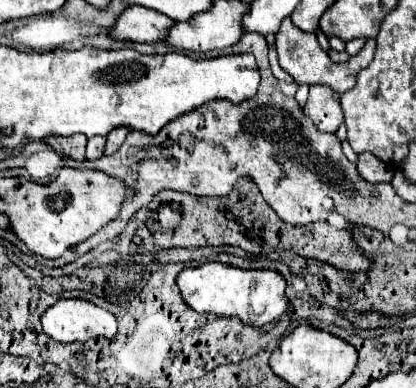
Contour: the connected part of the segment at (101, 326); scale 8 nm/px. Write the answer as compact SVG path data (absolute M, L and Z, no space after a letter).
M59 299L41 315L41 325L43 331L59 343L85 343L117 333L115 317L85 299Z

